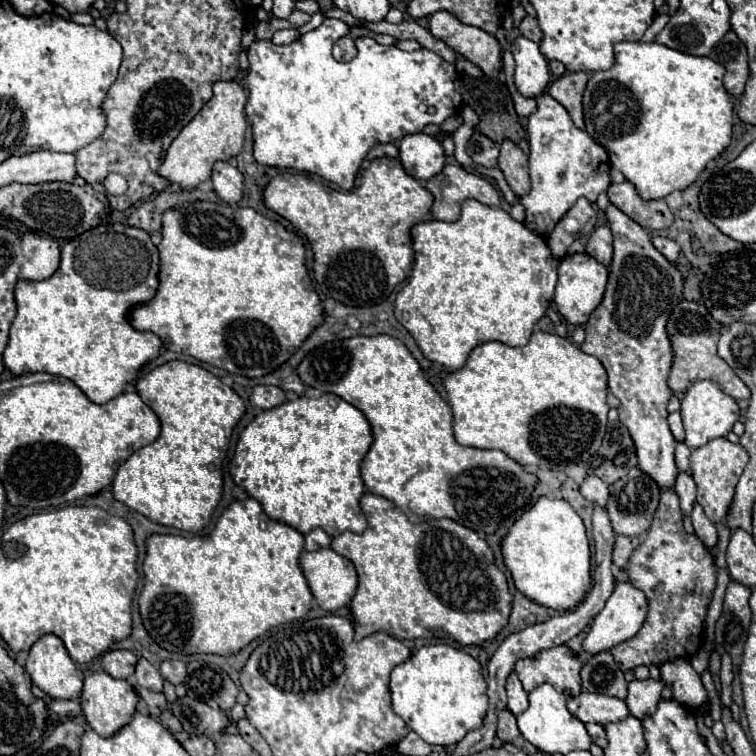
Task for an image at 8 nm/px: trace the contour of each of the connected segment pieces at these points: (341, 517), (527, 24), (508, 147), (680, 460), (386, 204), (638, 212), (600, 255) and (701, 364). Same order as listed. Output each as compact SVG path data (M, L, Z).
M308 388L305 393L299 398L296 398L296 400L284 402L284 404L280 404L280 406L276 406L276 408L270 408L270 410L260 412L260 414L246 426L246 430L240 434L240 440L238 440L238 444L236 444L236 452L234 452L234 458L232 458L232 462L230 462L230 474L232 474L232 478L234 478L234 482L236 482L238 486L242 486L254 500L258 500L258 502L262 504L262 510L264 510L272 520L280 520L280 522L296 528L296 530L302 532L302 534L308 534L308 532L314 530L314 528L322 528L328 536L340 536L340 534L346 532L346 530L360 534L360 532L364 532L366 526L368 526L368 524L366 524L366 516L364 516L364 512L362 512L362 508L360 508L360 498L362 498L362 494L366 492L364 480L362 480L362 476L360 476L360 464L362 464L362 458L366 456L366 452L370 450L372 442L374 442L374 436L372 436L370 422L366 420L366 416L364 416L356 406L348 404L346 400L342 400L342 398L336 396L336 394Z
M526 16L526 18L522 20L522 24L518 26L518 30L520 30L520 34L522 34L522 36L526 36L528 40L538 42L538 44L542 42L542 30L540 30L540 26L538 26L536 18Z
M504 140L500 146L500 158L498 158L498 168L502 170L506 182L510 188L518 194L524 196L530 190L530 176L528 176L528 156L520 150L518 144Z
M680 442L680 444L676 446L676 466L678 466L680 470L684 470L686 474L690 474L688 456L690 456L690 448L688 448L684 442Z
M384 156L384 158L372 160L370 168L362 174L362 184L360 184L358 188L350 190L350 192L332 190L330 186L326 186L326 184L322 184L322 182L318 182L318 180L306 176L306 174L290 174L290 172L286 172L286 174L278 174L274 180L270 180L270 184L268 184L266 190L264 190L264 202L266 202L266 206L268 206L270 210L274 210L274 212L278 212L280 216L284 216L286 220L290 220L308 240L312 240L312 252L314 252L314 278L316 278L316 282L318 282L318 288L324 290L322 294L326 294L326 296L330 296L330 298L334 298L334 300L338 300L338 302L342 302L342 304L348 304L348 306L374 306L374 304L386 300L386 298L390 296L392 288L394 288L396 284L400 284L400 282L408 276L408 272L412 270L414 250L412 250L410 230L412 230L414 224L418 224L418 222L422 222L424 218L428 218L434 198L432 198L432 194L424 188L424 184L422 184L420 180L412 178L410 174L406 174L406 170L402 168L402 164L400 164L398 158L386 158L386 156Z
M628 180L622 184L610 184L608 198L646 230L662 230L674 222L674 216L664 200L642 200L636 192L636 186Z
M598 226L586 242L586 252L600 264L610 266L612 262L612 232L608 226Z
M682 300L674 308L674 312L668 320L668 336L670 336L670 342L672 342L674 354L676 354L674 364L672 364L672 372L670 372L670 378L668 378L668 386L674 392L686 392L698 380L714 380L734 400L748 400L750 398L748 386L744 386L744 382L740 382L736 372L716 354L716 342L720 338L720 330L722 330L722 324L716 322L708 314L704 304Z

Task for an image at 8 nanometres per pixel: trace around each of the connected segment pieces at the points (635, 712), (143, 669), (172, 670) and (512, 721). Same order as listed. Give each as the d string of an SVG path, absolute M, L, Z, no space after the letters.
M654 678L632 680L628 684L628 698L626 698L630 714L640 720L652 716L656 712L662 688L664 688L662 678L658 678L658 680L654 680Z
M140 658L138 664L136 664L136 682L148 690L154 690L154 692L162 692L162 676L160 672L146 660L146 658Z
M164 660L160 666L160 672L162 672L164 680L168 680L172 684L180 684L186 678L186 664L178 662L178 660Z
M502 710L502 712L498 714L498 738L500 738L502 742L512 742L512 744L516 744L522 752L528 752L528 754L536 754L536 752L538 752L538 748L532 746L532 744L520 734L520 730L518 730L518 726L516 726L516 716L514 716L510 710Z

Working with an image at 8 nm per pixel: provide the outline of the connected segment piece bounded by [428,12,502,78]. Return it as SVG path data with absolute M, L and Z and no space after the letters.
M450 12L432 14L428 30L434 34L434 38L444 40L454 52L480 66L486 76L498 78L502 70L502 46L492 34L476 26L462 24Z

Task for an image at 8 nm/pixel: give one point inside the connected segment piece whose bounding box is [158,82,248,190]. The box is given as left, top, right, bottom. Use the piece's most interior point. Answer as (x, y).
(217, 132)

